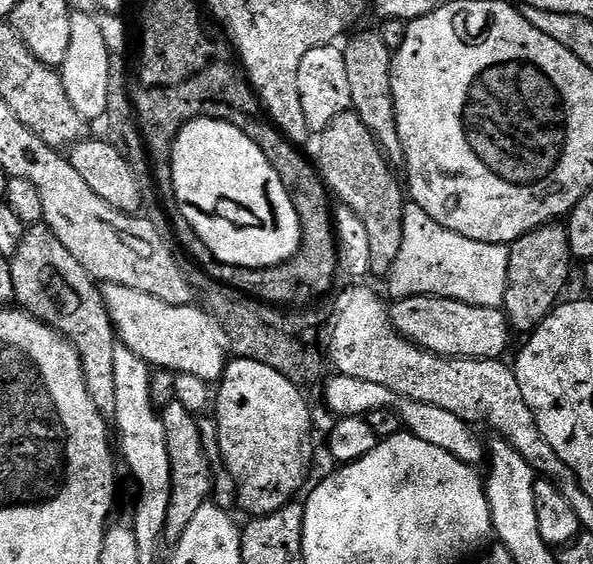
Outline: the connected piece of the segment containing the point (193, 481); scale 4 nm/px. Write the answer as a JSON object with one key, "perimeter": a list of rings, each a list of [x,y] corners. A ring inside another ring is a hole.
{"perimeter":[[[176,400],[160,407],[159,413],[169,457],[167,473],[173,481],[173,487],[167,491],[169,507],[166,510],[163,534],[166,539],[176,540],[183,532],[187,532],[187,524],[195,520],[195,512],[199,512],[199,508],[203,508],[210,501],[209,493],[213,490],[213,482],[209,479],[211,467],[207,454],[203,452],[195,415],[182,402]]]}

